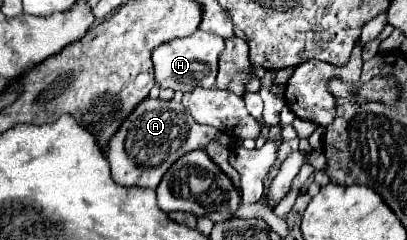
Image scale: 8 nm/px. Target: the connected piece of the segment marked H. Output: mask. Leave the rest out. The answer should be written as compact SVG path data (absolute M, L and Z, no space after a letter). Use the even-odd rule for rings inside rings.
M197 29L191 37L173 39L153 49L153 67L155 67L155 81L161 87L169 87L175 91L189 91L195 87L213 87L217 75L217 59L223 51L225 41L219 35L205 33Z

